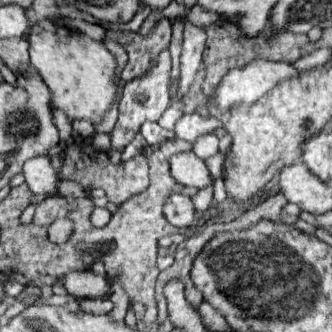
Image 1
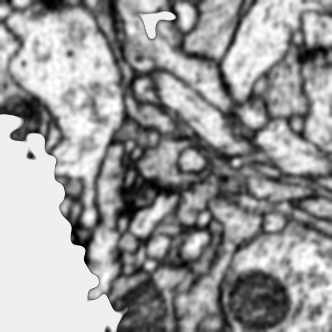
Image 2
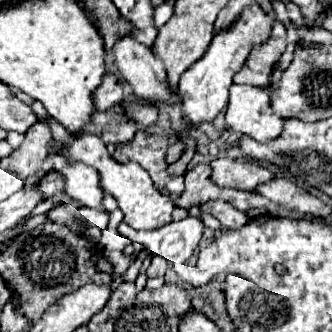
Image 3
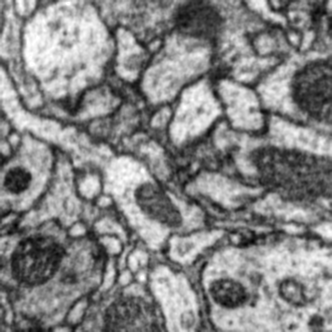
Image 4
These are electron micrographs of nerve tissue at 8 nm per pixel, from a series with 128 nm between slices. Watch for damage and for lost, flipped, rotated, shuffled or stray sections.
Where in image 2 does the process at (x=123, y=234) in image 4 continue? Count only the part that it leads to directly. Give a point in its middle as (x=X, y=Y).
(x=67, y=60)

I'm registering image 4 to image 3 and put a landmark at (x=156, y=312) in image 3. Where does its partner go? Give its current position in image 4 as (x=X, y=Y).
(x=148, y=291)

